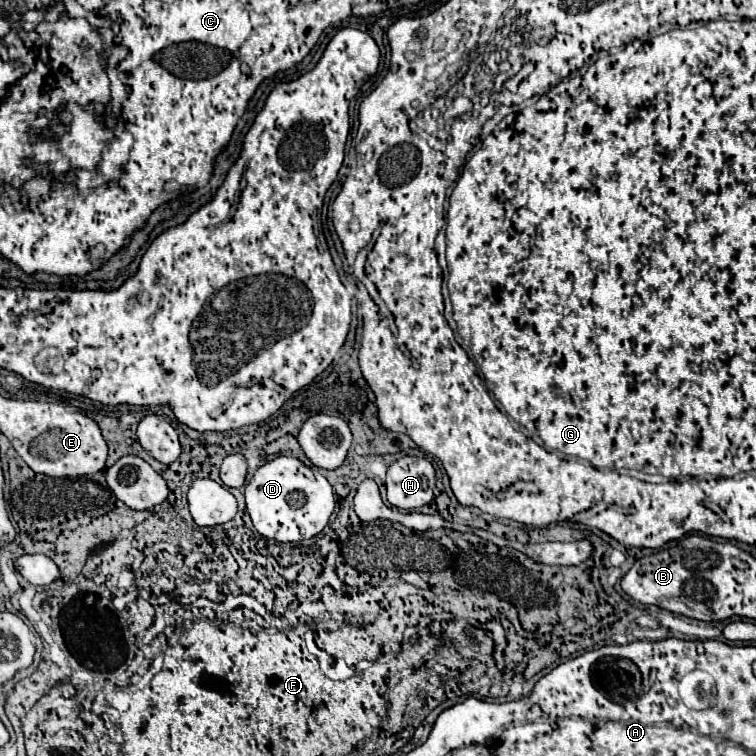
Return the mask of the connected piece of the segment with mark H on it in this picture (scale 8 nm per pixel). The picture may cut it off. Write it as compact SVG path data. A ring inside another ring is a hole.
M398 458L386 474L388 502L400 510L414 510L430 504L434 498L434 486L436 472L426 458Z

